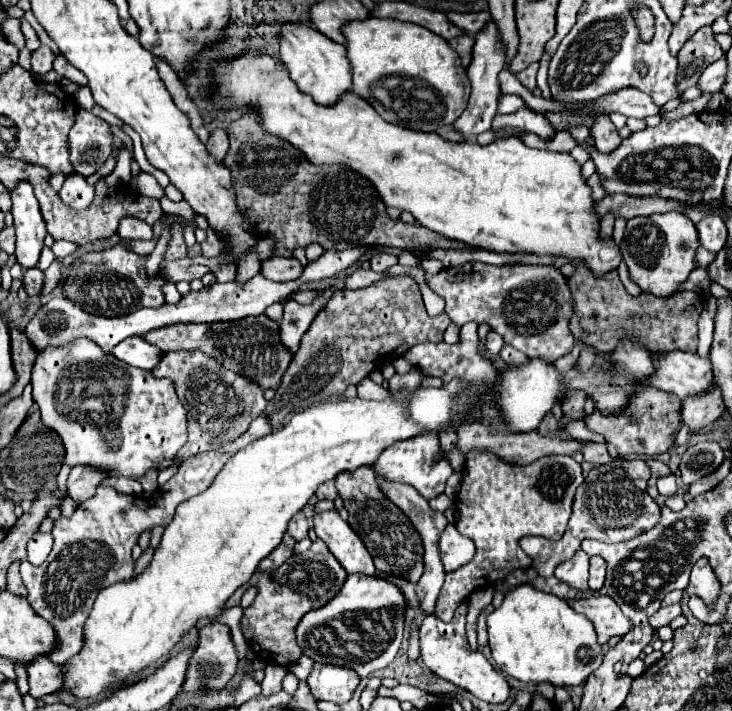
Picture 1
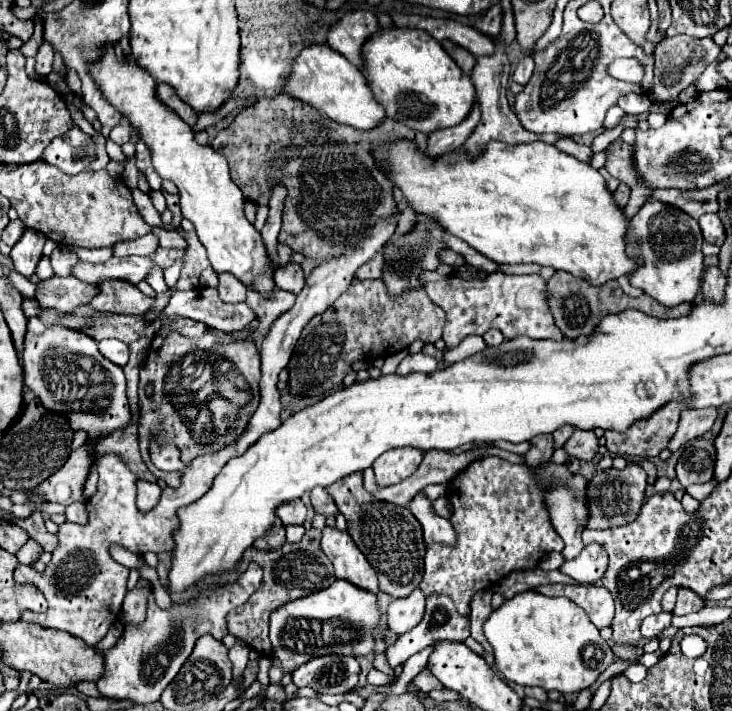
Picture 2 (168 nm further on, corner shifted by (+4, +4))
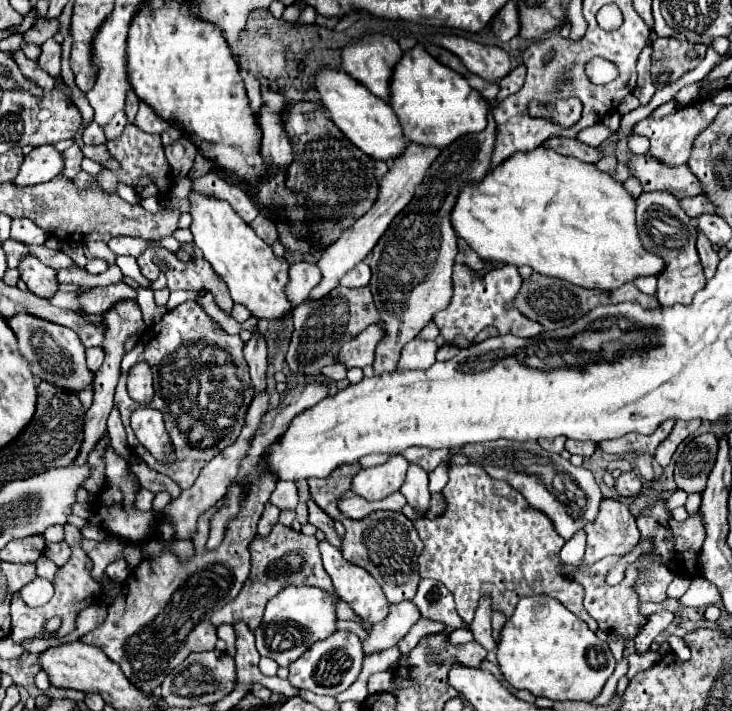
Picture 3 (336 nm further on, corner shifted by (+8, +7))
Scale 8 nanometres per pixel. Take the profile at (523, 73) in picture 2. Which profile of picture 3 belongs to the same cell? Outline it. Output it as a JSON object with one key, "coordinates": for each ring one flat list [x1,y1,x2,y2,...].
{"coordinates":[[519,63,507,77,503,77,501,81,499,81,499,87,501,87,501,91,499,91,499,95,497,95,497,99,499,101,503,101,505,97,509,97,511,93,515,93,515,91,519,91,521,89,521,85,523,85,523,81,525,81,525,73,527,73,527,67,523,65,523,63]]}

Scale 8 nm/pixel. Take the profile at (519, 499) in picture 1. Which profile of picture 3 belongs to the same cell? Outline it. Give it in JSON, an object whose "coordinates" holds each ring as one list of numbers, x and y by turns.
{"coordinates":[[451,465,449,483,445,485,441,493,447,499,445,513,435,519,429,519,425,525,415,525,425,545,419,555,419,575,441,581,453,593,457,613,463,617,465,623,471,623,473,611,477,607,477,599,483,593,489,593,493,599,493,609,503,611,507,617,509,613,513,613,521,597,543,593,561,601,569,611,581,617,589,625,589,629,597,631,597,621,583,607,585,591,581,589,579,583,565,579,557,569,559,567,557,553,565,545,565,539,557,535,557,531,553,529,553,523,543,513,537,513,537,509,531,509,527,499,519,495,517,489,513,489,509,483,501,479,489,477,481,465,463,465,463,467]]}

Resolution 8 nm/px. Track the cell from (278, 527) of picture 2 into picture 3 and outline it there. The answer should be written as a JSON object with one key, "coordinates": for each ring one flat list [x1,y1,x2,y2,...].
{"coordinates":[[269,503,269,505,265,507,265,511,263,511,261,521,259,521,259,531,257,531,257,535,259,535,259,537,267,537,267,535,271,533,273,525,277,523,277,519,279,519,279,509]]}

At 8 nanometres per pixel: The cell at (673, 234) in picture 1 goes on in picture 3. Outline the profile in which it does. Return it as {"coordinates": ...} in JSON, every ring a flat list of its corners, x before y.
{"coordinates":[[649,191,637,197,637,229,643,247,665,261,663,271,657,275,657,299,661,307,671,307,675,303,691,303,693,295,705,287,703,267,695,249,695,221,677,205,677,197,673,197,671,193]]}

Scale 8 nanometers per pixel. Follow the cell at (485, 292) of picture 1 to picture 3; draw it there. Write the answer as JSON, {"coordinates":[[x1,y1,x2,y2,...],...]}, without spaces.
{"coordinates":[[461,263,453,265,453,297,451,303,437,311,433,321,439,327,441,337,451,343,455,337,465,337,467,341,473,341,475,335,489,327,495,325,499,329,499,333,511,333,517,337,535,337,543,331,543,327,537,321,529,321,517,307,511,305,511,301,515,299,515,295,519,293,523,285,523,277,519,275,517,267,513,265,505,265,503,269,493,269,487,271,483,277,475,277,471,273,471,269,467,269]]}

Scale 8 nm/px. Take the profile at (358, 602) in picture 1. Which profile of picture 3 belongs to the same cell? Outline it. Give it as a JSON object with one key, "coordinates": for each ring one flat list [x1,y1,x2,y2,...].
{"coordinates":[[285,587,267,603,263,621,255,629,259,655,271,657,279,663,279,667,289,667,315,641,321,641,337,631,337,601,337,593,327,593,319,587]]}

